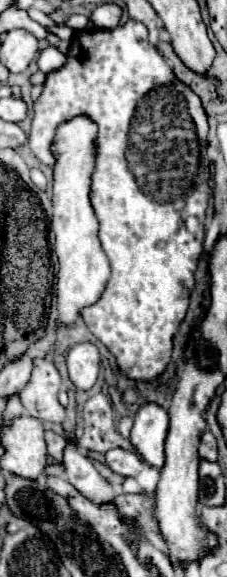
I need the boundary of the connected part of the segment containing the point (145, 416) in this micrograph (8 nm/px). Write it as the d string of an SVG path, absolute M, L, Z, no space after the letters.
M149 402L141 406L141 410L133 418L131 428L131 442L137 448L137 452L145 458L147 464L161 468L165 462L163 456L163 444L167 436L167 412L155 402Z

